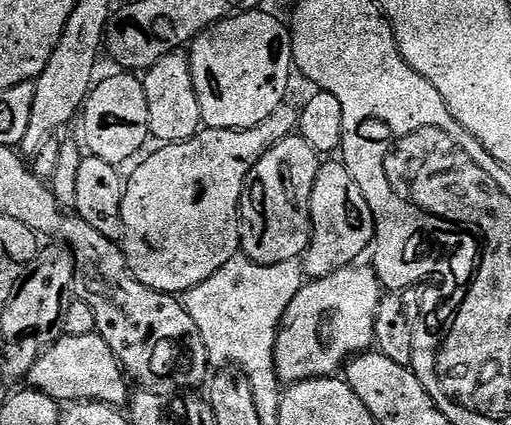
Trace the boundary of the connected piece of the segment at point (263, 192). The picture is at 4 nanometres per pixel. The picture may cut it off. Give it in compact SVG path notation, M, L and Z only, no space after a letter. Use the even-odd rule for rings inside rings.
M284 138L257 161L241 193L241 250L253 262L275 265L301 258L313 239L309 205L315 188L319 156L300 138Z

